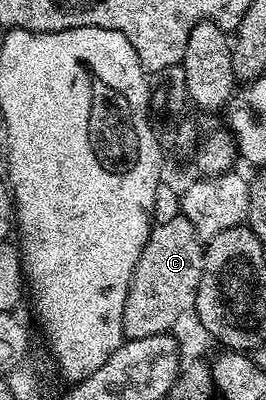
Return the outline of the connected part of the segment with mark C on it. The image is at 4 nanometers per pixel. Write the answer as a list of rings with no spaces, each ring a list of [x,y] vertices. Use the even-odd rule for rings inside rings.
[[[182,214],[152,227],[141,257],[134,264],[122,311],[123,335],[127,340],[170,334],[177,340],[184,361],[205,356],[211,339],[195,308],[204,268],[203,250],[201,238]]]

